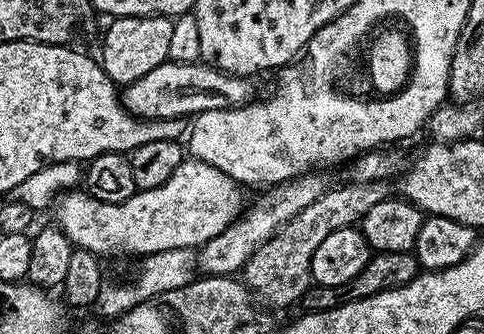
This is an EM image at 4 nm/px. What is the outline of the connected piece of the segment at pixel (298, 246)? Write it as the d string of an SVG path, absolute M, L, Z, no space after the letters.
M353 180L348 184L338 186L335 190L323 190L319 198L304 208L304 212L292 216L292 220L285 222L269 240L256 248L256 252L252 252L240 271L240 278L263 307L278 311L293 302L294 305L301 303L312 285L312 255L316 248L320 248L320 243L327 236L332 236L332 232L340 232L340 228L357 227L368 208L373 208L375 204L380 204L380 200L388 197L388 190L382 184Z

